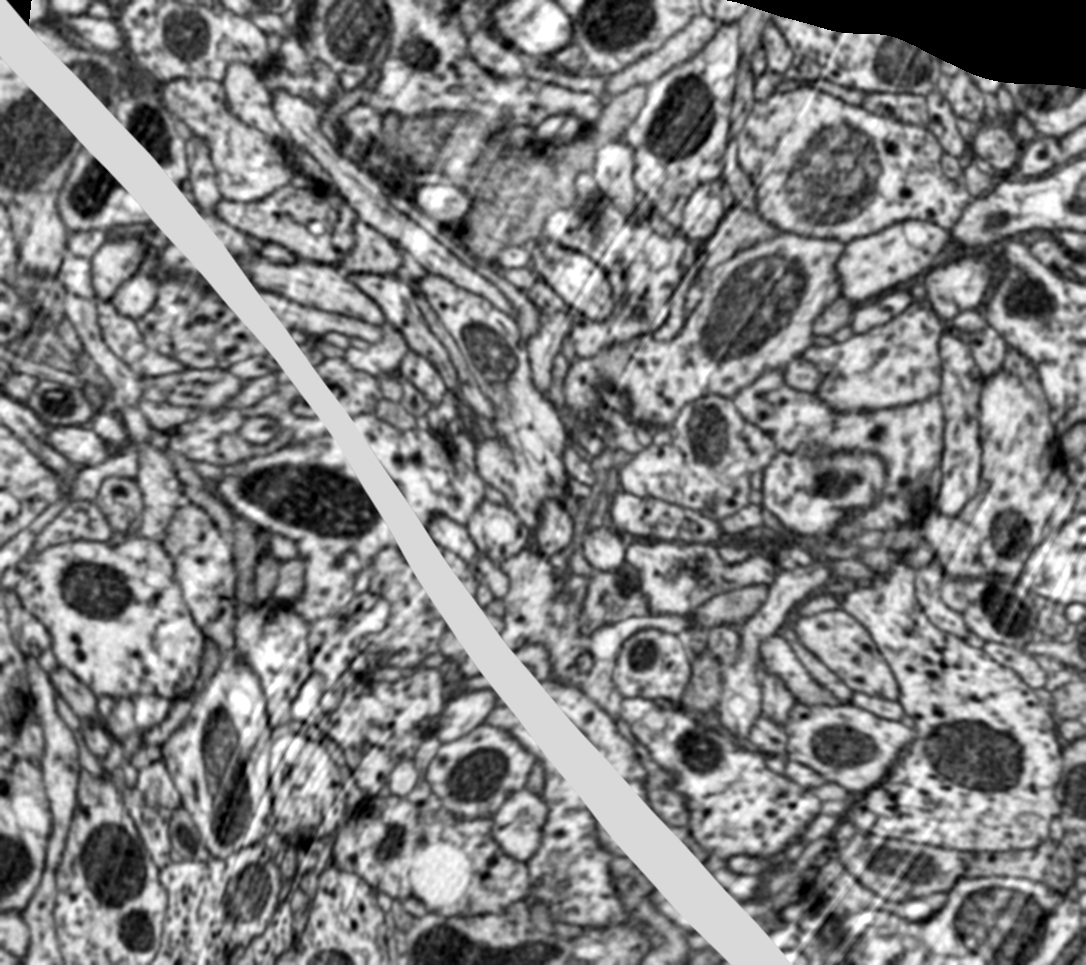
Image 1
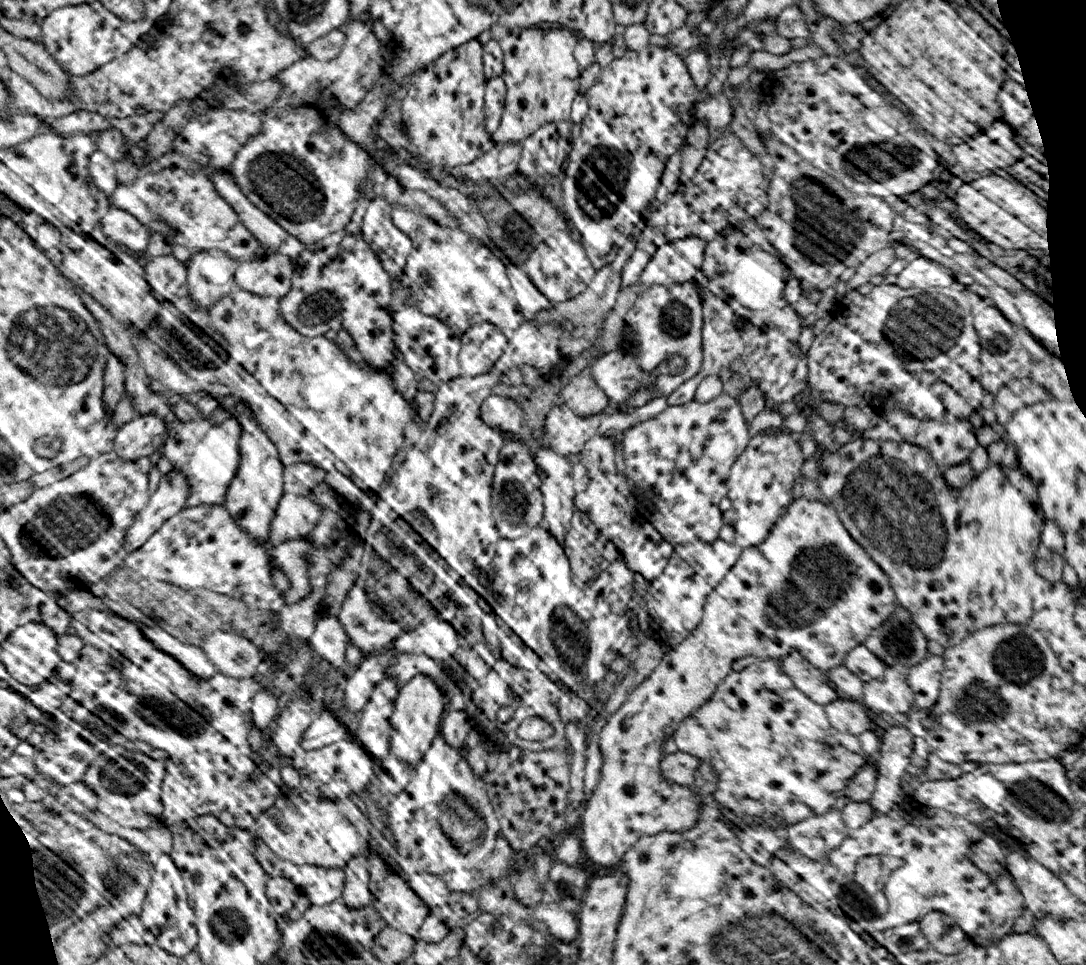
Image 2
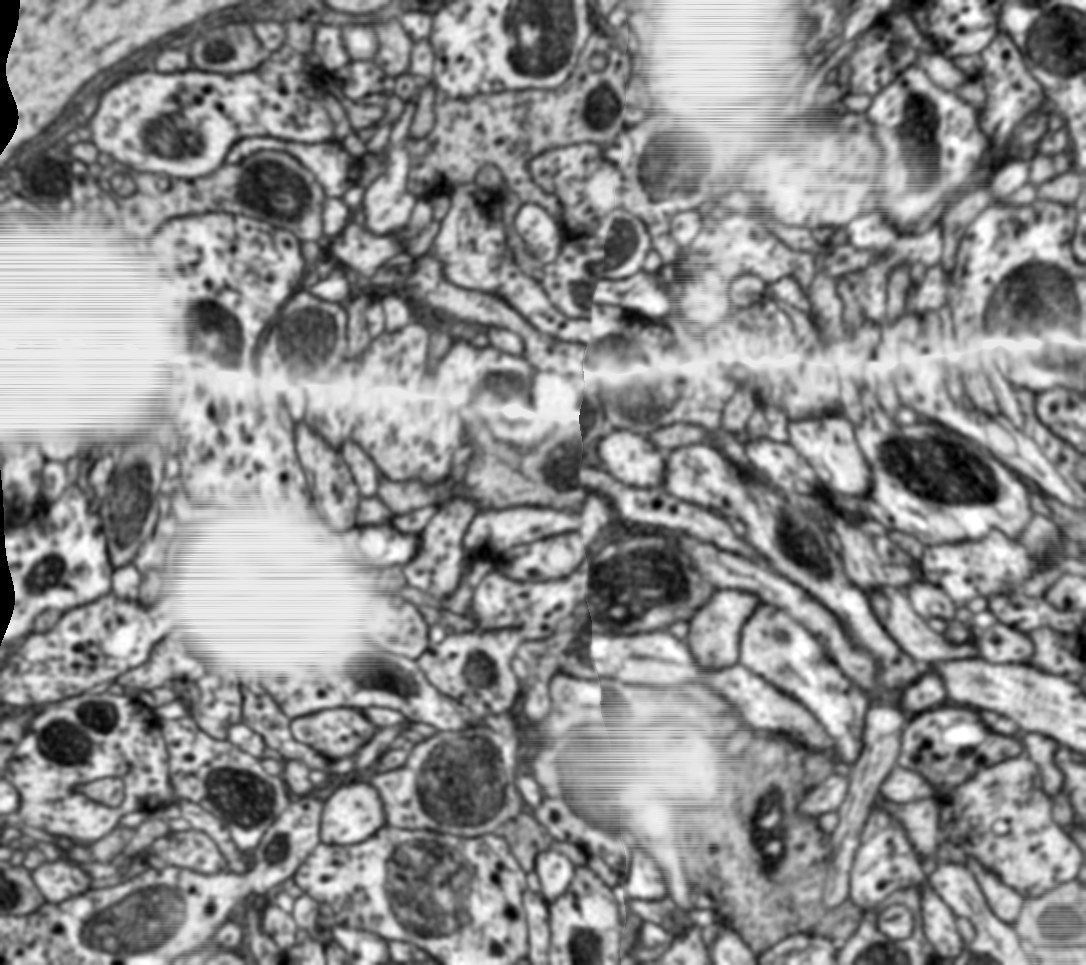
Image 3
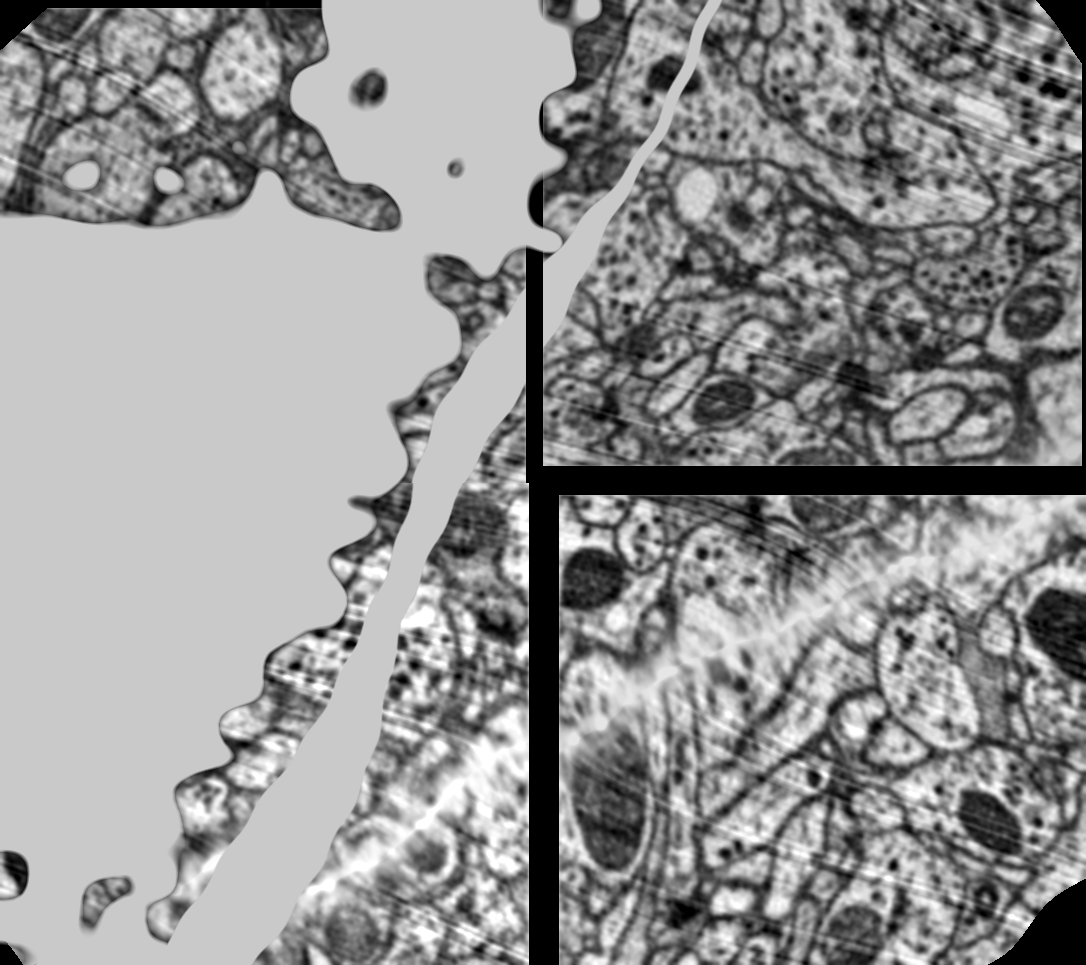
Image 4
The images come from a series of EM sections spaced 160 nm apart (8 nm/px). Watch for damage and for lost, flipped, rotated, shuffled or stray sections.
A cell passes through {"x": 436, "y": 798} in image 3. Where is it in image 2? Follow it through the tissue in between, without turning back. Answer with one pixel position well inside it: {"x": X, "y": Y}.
{"x": 314, "y": 404}

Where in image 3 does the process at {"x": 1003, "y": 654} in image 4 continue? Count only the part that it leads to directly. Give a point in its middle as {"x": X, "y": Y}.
{"x": 828, "y": 796}

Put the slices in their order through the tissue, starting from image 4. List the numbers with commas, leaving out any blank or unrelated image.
4, 2, 1, 3

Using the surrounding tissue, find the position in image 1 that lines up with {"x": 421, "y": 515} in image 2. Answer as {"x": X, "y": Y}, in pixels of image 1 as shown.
{"x": 520, "y": 420}

